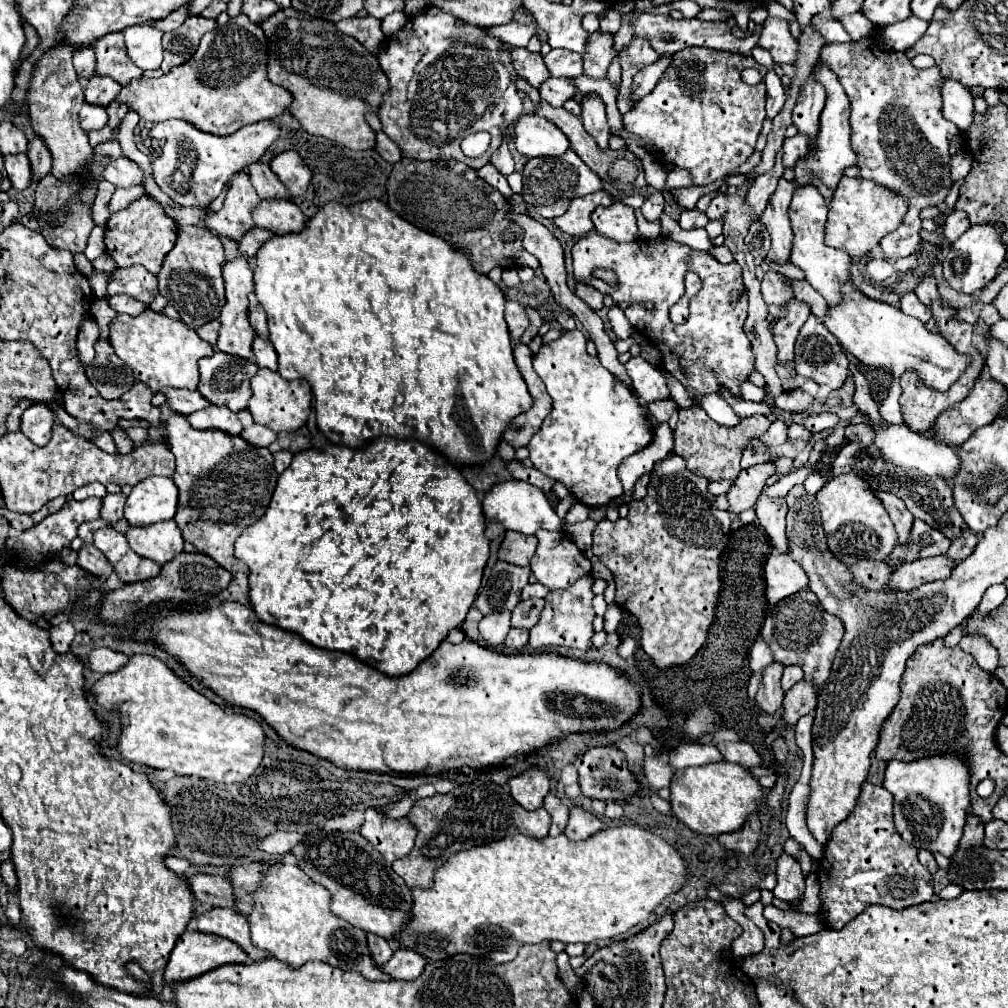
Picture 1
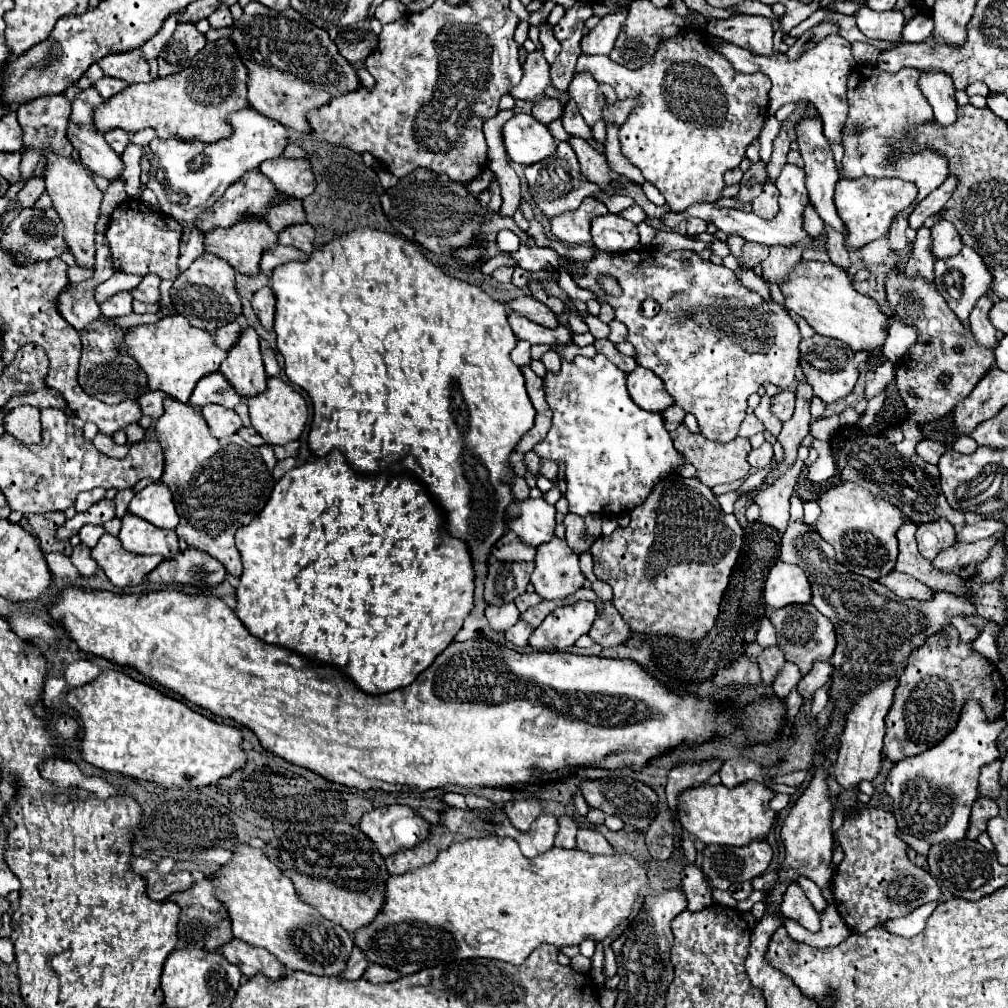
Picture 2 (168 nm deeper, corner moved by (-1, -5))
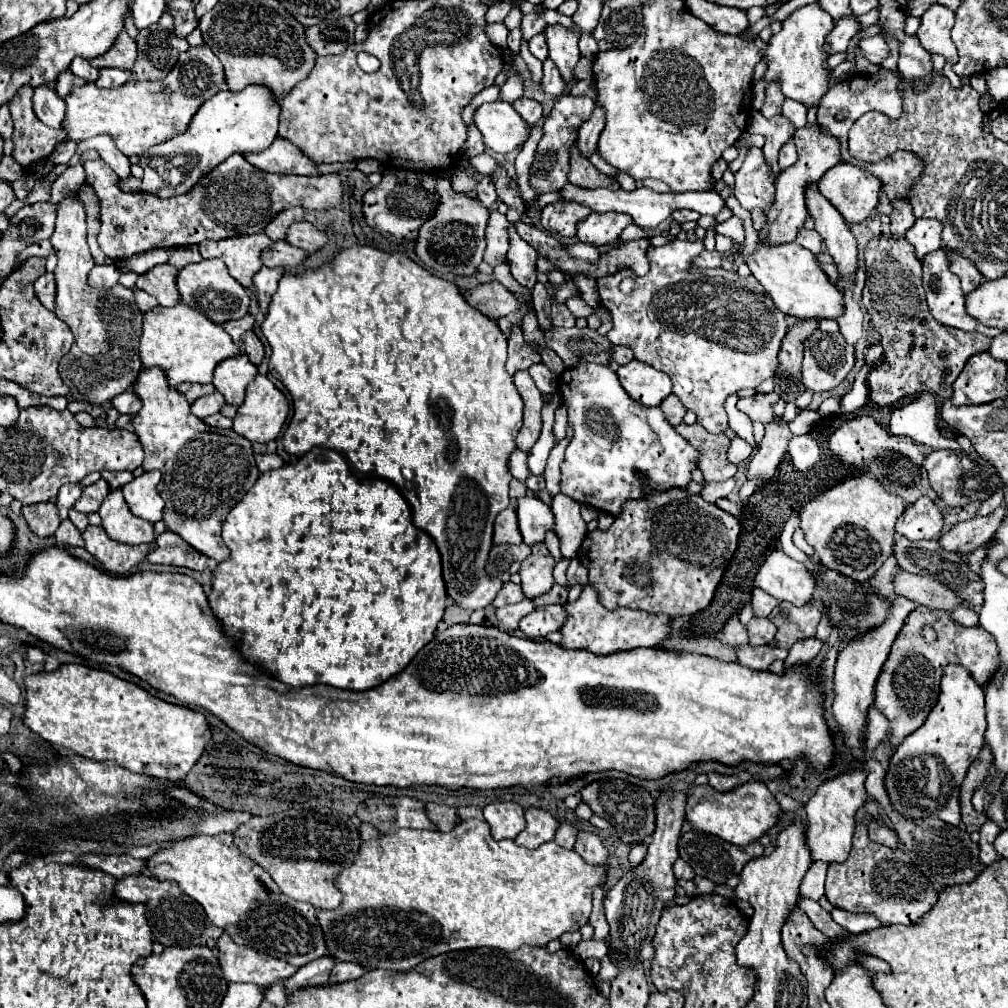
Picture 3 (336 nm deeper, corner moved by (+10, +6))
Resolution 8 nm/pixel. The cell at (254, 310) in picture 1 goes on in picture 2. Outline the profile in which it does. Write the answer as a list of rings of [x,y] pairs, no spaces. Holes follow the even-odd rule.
[[[262,287],[260,291],[254,293],[252,307],[254,307],[254,313],[258,315],[262,327],[266,331],[272,331],[272,323],[274,323],[274,295],[270,293],[270,287]]]

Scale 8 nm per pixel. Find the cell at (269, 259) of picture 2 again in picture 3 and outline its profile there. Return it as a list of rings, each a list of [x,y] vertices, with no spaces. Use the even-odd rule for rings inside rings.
[[[285,240],[273,242],[269,250],[263,252],[263,266],[275,268],[275,266],[285,266],[285,268],[297,268],[303,260],[307,258],[307,252],[301,248],[295,248],[287,244]]]

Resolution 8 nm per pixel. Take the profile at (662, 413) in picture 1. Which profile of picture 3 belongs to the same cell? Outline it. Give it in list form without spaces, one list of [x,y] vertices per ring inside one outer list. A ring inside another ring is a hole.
[[[675,394],[667,396],[667,398],[661,402],[661,406],[659,406],[659,408],[663,410],[665,418],[667,418],[667,420],[669,420],[673,426],[679,426],[679,424],[683,422],[685,412],[687,412]]]

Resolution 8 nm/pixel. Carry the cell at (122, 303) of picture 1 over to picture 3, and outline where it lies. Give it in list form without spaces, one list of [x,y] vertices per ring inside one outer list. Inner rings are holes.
[[[97,264],[89,272],[89,284],[93,288],[111,288],[117,284],[119,270],[115,270],[115,264]]]

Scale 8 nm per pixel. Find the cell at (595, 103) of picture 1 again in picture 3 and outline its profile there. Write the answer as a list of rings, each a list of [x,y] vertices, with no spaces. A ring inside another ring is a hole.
[[[553,24],[547,26],[543,30],[547,46],[549,46],[549,58],[557,64],[563,80],[571,80],[573,78],[573,68],[579,60],[579,34],[581,30],[575,26],[571,30],[563,28],[561,24]]]

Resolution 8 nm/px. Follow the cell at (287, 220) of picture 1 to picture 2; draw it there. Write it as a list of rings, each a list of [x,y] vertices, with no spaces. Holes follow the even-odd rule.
[[[308,223],[290,225],[278,233],[278,245],[292,245],[304,253],[310,253],[314,247],[314,229]]]

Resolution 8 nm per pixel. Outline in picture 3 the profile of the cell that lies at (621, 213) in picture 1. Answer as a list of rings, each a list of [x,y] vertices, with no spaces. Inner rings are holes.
[[[593,212],[593,214],[589,214],[587,220],[579,222],[577,238],[581,242],[593,244],[593,246],[607,246],[607,244],[613,244],[619,238],[619,234],[623,232],[623,228],[629,224],[631,224],[631,218],[627,214]]]

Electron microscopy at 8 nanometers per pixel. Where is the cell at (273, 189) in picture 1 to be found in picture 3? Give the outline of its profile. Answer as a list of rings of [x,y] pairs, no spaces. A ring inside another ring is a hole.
[[[291,208],[291,210],[283,210],[283,214],[277,214],[273,220],[271,220],[271,224],[267,226],[267,230],[265,230],[265,234],[273,240],[273,242],[277,242],[277,240],[285,240],[285,236],[287,236],[287,230],[289,230],[289,226],[291,224],[295,224],[295,222],[303,222],[303,208]]]

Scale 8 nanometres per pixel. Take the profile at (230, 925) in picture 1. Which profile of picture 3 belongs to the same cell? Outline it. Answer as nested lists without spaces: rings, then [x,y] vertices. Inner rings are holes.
[[[227,934],[219,938],[219,964],[229,982],[255,982],[261,988],[269,988],[297,972],[295,966],[279,958],[271,958],[249,946],[235,946]]]

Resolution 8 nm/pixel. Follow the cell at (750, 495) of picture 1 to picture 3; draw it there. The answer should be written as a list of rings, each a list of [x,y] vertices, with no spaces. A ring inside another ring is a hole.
[[[799,320],[789,326],[781,350],[779,350],[779,368],[775,370],[775,392],[779,396],[799,396],[805,392],[801,382],[801,360],[803,360],[803,342],[817,330],[819,320]]]

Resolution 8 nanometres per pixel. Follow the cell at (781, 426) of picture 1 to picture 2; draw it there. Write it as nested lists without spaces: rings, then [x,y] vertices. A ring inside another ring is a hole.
[[[766,441],[764,445],[752,449],[750,455],[748,455],[748,463],[750,463],[752,467],[766,467],[766,465],[772,463],[772,459],[774,459],[772,441]]]

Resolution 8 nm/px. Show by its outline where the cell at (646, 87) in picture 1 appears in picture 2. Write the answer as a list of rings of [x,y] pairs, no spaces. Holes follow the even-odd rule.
[[[630,97],[630,99],[622,99],[622,101],[616,101],[612,107],[604,107],[604,121],[606,123],[616,123],[616,125],[622,125],[628,117],[628,113],[638,105],[638,97]]]

